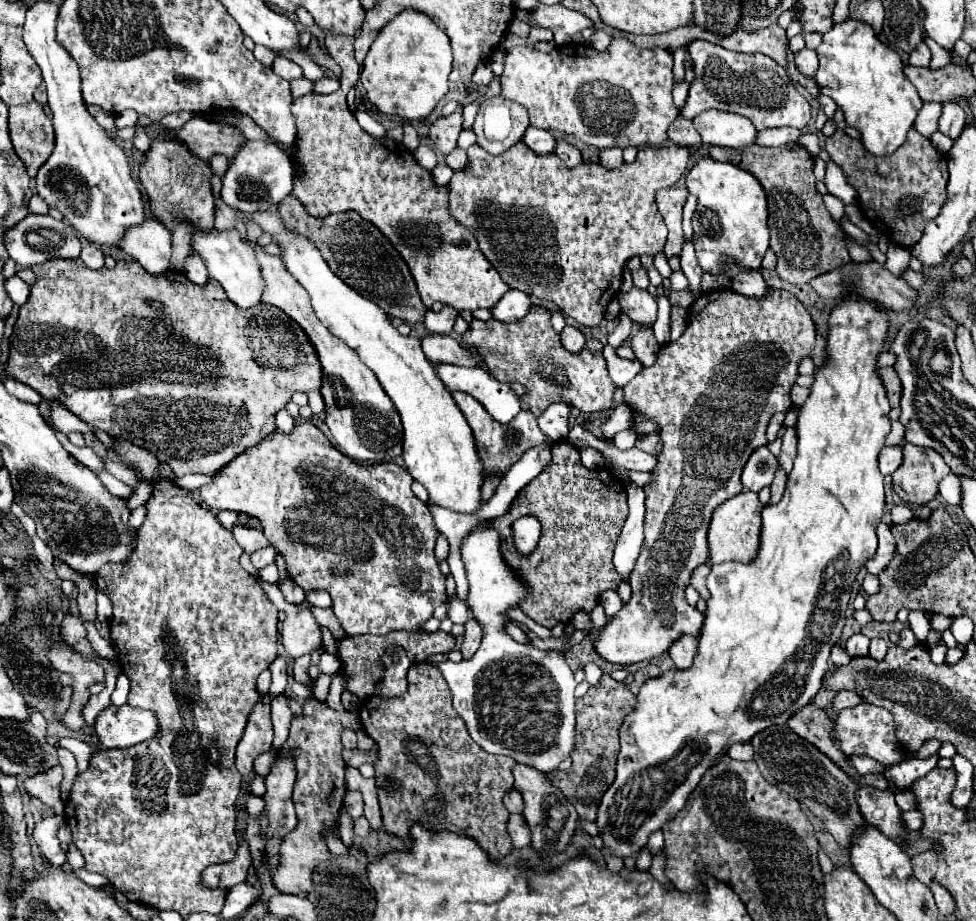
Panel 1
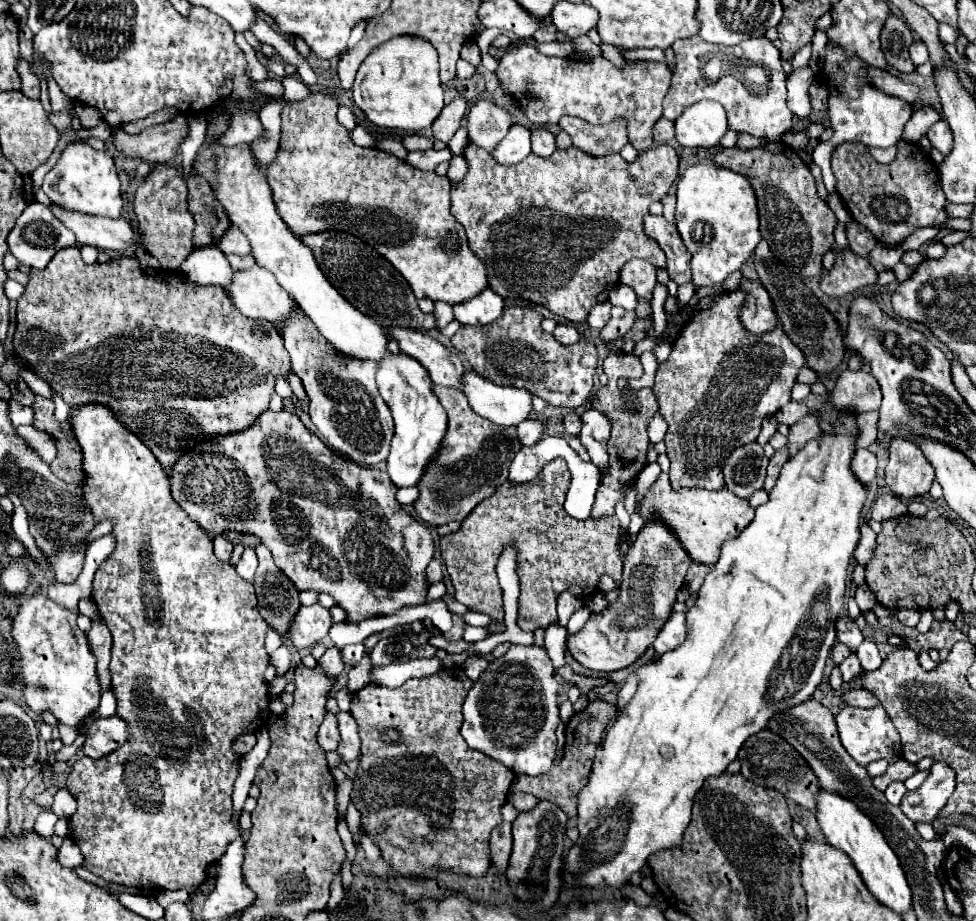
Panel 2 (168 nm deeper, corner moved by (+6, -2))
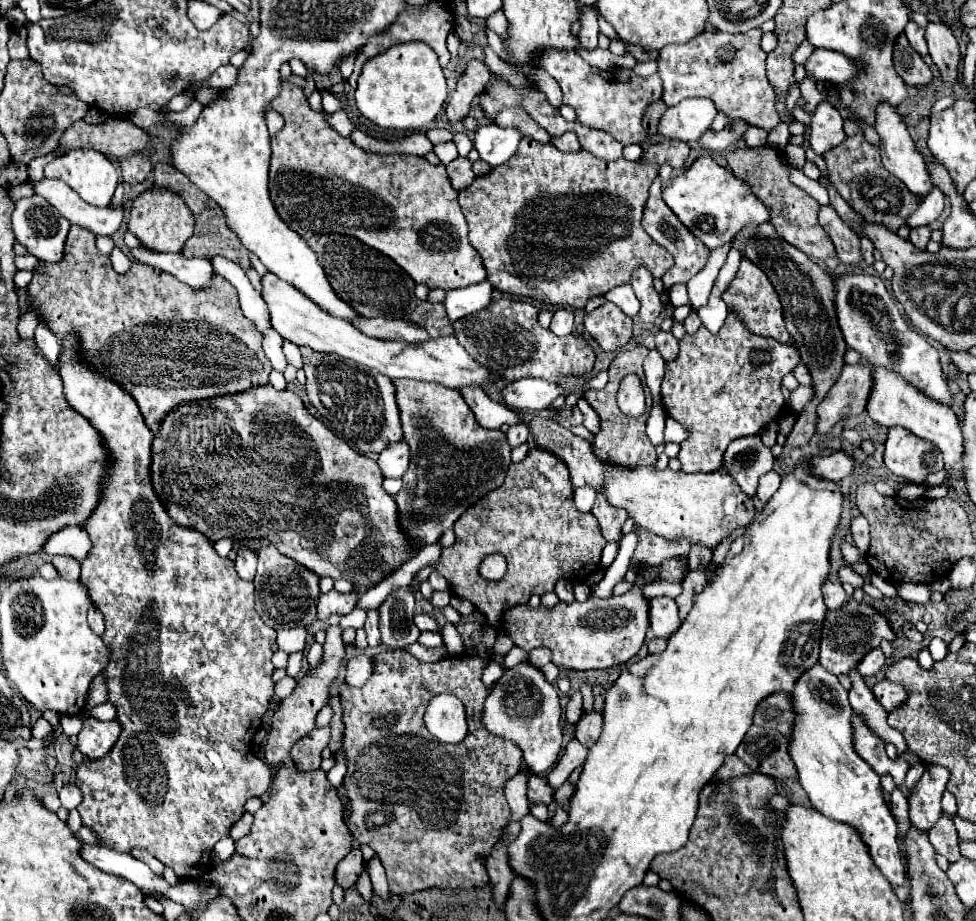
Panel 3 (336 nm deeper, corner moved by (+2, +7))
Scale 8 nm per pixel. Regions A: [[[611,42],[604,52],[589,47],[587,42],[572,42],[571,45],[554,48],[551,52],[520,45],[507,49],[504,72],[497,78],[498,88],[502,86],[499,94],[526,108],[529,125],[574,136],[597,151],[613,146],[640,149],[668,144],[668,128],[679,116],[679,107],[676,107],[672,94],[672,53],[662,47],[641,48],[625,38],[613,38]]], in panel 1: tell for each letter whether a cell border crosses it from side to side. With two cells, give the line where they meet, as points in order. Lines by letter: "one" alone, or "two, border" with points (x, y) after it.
A: one

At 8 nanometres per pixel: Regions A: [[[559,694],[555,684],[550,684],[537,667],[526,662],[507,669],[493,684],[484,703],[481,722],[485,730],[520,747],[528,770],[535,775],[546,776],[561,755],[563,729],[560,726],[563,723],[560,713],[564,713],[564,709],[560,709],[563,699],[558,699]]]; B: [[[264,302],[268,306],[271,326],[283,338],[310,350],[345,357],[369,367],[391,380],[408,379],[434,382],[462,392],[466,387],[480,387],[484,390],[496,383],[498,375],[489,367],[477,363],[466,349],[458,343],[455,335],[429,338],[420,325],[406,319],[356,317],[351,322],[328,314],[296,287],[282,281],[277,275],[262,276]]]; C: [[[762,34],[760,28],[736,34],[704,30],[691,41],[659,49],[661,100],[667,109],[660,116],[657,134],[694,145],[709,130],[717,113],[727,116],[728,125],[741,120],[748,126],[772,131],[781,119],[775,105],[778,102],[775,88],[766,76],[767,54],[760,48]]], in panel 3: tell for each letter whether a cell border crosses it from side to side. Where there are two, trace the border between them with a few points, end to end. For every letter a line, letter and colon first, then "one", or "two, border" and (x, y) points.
A: one
B: two, border (350, 323), (365, 334), (378, 338), (402, 339), (408, 342), (422, 342), (429, 338)
C: two, border (667, 107), (676, 104), (686, 97), (704, 97), (709, 98), (719, 112)

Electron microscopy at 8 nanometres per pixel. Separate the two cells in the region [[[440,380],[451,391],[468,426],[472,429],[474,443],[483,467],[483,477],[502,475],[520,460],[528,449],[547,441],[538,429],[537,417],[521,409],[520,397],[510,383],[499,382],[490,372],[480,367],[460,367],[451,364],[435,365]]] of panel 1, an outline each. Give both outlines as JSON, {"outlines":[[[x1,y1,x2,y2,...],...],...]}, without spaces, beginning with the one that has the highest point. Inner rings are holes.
{"outlines":[[[435,365,448,391,462,391,478,400,497,422,508,424,521,410,520,397,510,383,499,382,480,367]],[[451,391,451,395,456,405,458,405,458,409,466,418,468,426,472,429,474,443,483,467,483,477,494,477,494,475,502,477,515,462,520,460,528,449,548,440,543,432,538,429,537,417,534,417,534,414,528,410,521,409,517,417,513,418,510,423,502,424,494,420,488,414,486,408,482,407,478,400,475,400,473,396,466,394,466,392]]]}

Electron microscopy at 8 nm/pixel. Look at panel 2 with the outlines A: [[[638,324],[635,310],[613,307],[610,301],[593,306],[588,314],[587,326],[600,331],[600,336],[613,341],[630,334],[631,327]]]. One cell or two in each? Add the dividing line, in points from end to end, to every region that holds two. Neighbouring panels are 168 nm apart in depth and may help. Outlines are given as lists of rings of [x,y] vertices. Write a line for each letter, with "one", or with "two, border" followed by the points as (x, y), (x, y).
A: two, border (612, 306), (609, 311), (608, 320), (600, 330)

